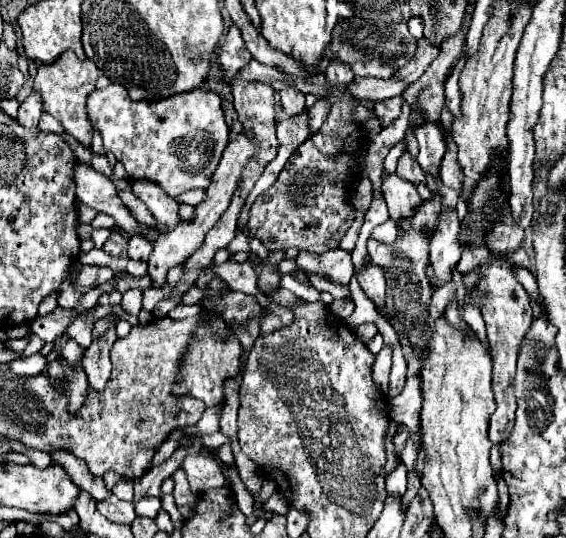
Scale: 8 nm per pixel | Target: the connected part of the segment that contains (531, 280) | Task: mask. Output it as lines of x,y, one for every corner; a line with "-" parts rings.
513,266
513,274
515,274
515,278
527,288
527,292
543,306
543,300
541,300
539,292
537,292
537,280
535,280
535,276
533,276
527,268
521,268
521,266

